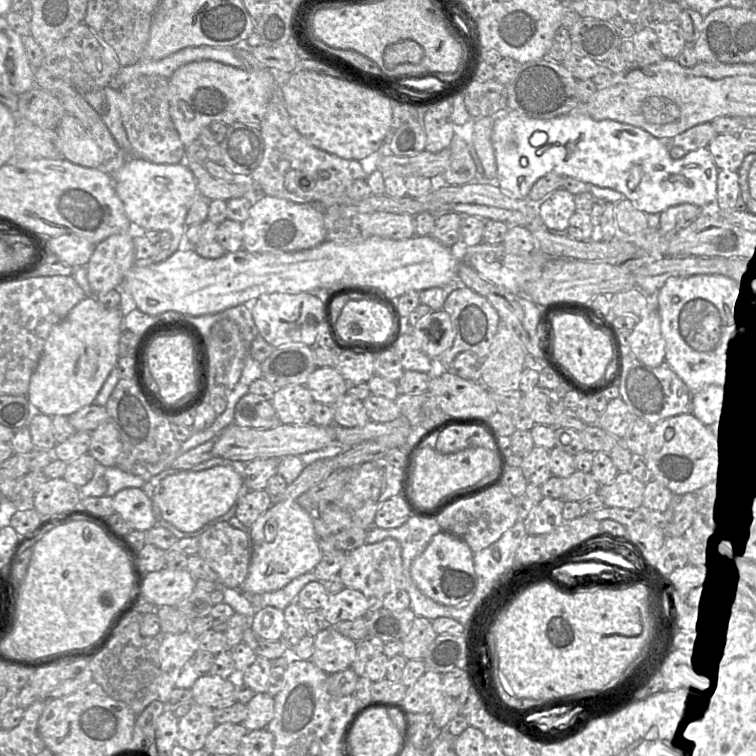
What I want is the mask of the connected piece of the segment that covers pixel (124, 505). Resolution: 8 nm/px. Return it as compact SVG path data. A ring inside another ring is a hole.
M125 488L113 498L114 511L131 530L147 532L157 525L152 512L152 500L142 488Z

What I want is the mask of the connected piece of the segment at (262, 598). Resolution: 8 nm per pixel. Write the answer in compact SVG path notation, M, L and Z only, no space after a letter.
M308 572L293 579L280 590L248 597L256 608L272 606L283 610L296 601L299 592L307 583L314 580L317 580L314 573Z

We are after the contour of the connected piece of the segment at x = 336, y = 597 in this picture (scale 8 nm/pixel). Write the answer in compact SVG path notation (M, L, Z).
M344 587L340 592L330 594L325 605L320 612L330 626L335 626L339 622L354 620L358 617L368 615L368 598L360 591Z

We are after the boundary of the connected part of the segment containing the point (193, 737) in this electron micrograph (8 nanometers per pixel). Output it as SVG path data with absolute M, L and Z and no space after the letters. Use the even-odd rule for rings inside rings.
M193 703L188 713L179 718L177 745L190 752L204 748L207 736L216 725L212 708Z

